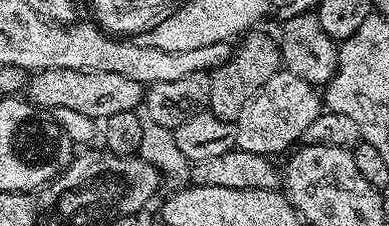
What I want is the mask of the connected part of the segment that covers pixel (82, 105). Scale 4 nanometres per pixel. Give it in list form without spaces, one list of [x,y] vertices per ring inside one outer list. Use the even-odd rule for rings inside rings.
[[[51,68],[36,71],[27,87],[28,101],[46,112],[55,108],[71,108],[83,116],[104,120],[115,116],[115,112],[137,110],[142,105],[146,87],[139,80],[118,76],[115,72],[79,72],[71,68]]]

